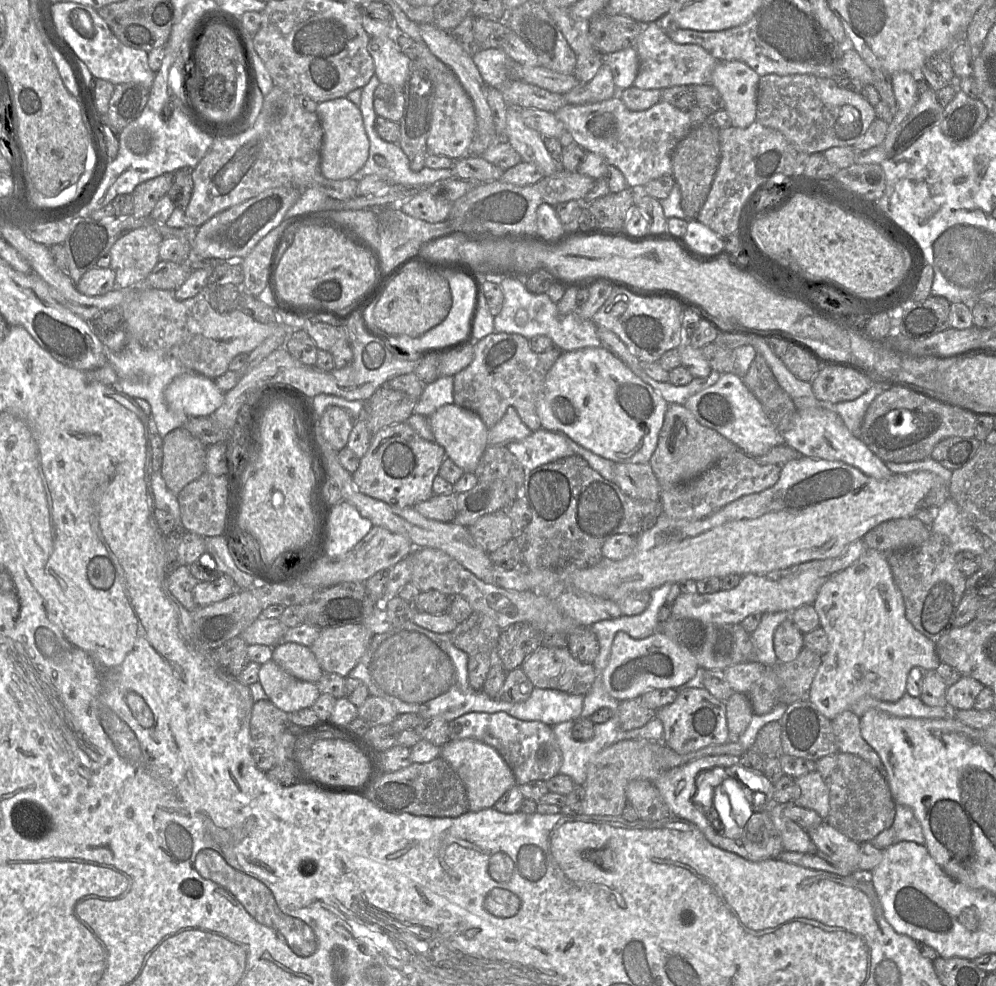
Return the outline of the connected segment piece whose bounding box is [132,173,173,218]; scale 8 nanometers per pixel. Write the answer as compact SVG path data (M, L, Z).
M164 173L138 184L132 192L135 218L149 217L158 200L167 194L172 185L172 174Z

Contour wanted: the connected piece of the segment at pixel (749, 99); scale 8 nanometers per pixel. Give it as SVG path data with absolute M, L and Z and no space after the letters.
M719 61L710 80L724 101L732 126L746 128L756 121L760 76L740 61Z

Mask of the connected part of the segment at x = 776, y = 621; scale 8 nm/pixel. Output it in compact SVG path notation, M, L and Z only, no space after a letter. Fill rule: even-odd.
M774 612L762 614L757 629L751 633L751 639L756 652L756 662L765 667L771 667L778 663L774 650L774 633L778 626L790 619L790 612Z

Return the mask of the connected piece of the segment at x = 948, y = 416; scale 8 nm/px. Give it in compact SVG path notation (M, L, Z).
M879 386L879 393L869 405L863 418L860 439L884 462L920 461L929 458L934 447L946 438L974 437L976 417L977 414L972 411L935 401L907 386Z

